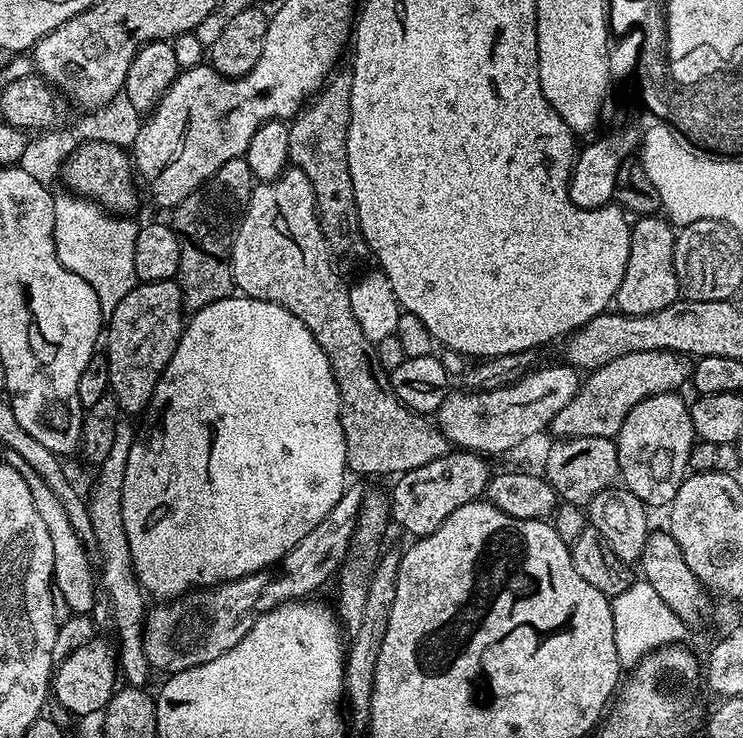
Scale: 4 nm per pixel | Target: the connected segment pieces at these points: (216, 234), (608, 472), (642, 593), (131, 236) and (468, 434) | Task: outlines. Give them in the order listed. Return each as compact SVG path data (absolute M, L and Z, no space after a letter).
M243 156L230 158L230 162L223 164L213 176L195 188L181 204L176 205L170 212L170 223L176 235L181 241L190 246L198 246L198 250L203 250L208 256L212 256L217 262L229 262L232 255L232 243L240 229L240 223L244 221L244 214L248 210L248 203L252 197L252 189L256 187L258 181L253 176L247 160Z
M606 436L570 438L557 439L555 443L544 460L542 472L563 503L586 506L595 496L613 487L621 479L615 439Z
M634 582L626 590L622 590L622 594L611 597L611 601L614 614L614 646L618 646L621 669L635 668L646 654L664 648L667 644L679 644L687 641L688 631L690 631L689 625L682 622L680 615L654 591L654 586L650 586L647 582Z
M75 194L56 196L54 202L54 246L58 250L58 262L78 274L94 286L98 302L106 314L111 314L114 306L130 294L138 281L134 270L134 246L138 242L141 225L132 218L117 218L92 200Z
M560 362L557 368L543 368L543 366L537 367L529 376L523 376L516 384L511 384L505 388L499 388L493 392L469 392L467 390L449 391L448 397L442 402L440 411L438 413L438 427L441 432L444 433L445 438L448 440L449 445L455 446L460 450L467 450L470 452L478 452L481 454L489 454L488 452L508 452L511 448L516 448L519 444L527 442L531 436L536 436L540 431L547 429L552 423L554 414L558 414L558 410L562 410L562 406L566 406L566 402L570 402L570 398L574 398L574 394L580 390L582 383L582 376L577 369L569 366L567 363Z

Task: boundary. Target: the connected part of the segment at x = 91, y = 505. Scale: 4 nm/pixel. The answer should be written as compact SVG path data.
M124 422L117 423L114 430L114 443L110 445L110 454L98 465L100 472L92 484L92 493L87 493L89 520L97 539L96 552L100 556L98 580L108 591L106 603L110 609L111 621L120 631L120 648L118 644L118 672L124 676L133 688L144 688L147 680L154 675L154 669L148 663L144 649L144 617L146 593L136 577L130 554L130 542L126 538L126 526L122 522L122 478L126 478L126 458L130 458L130 446L134 439L134 428Z

